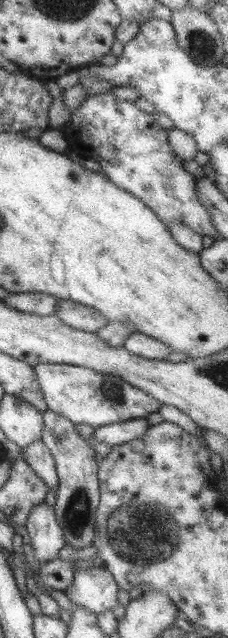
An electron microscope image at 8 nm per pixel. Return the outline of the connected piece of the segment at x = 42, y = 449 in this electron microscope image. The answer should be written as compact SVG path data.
M41 439L25 448L22 448L23 457L38 475L50 487L51 491L57 492L59 486L58 474L56 471L56 463L49 451L49 448Z

